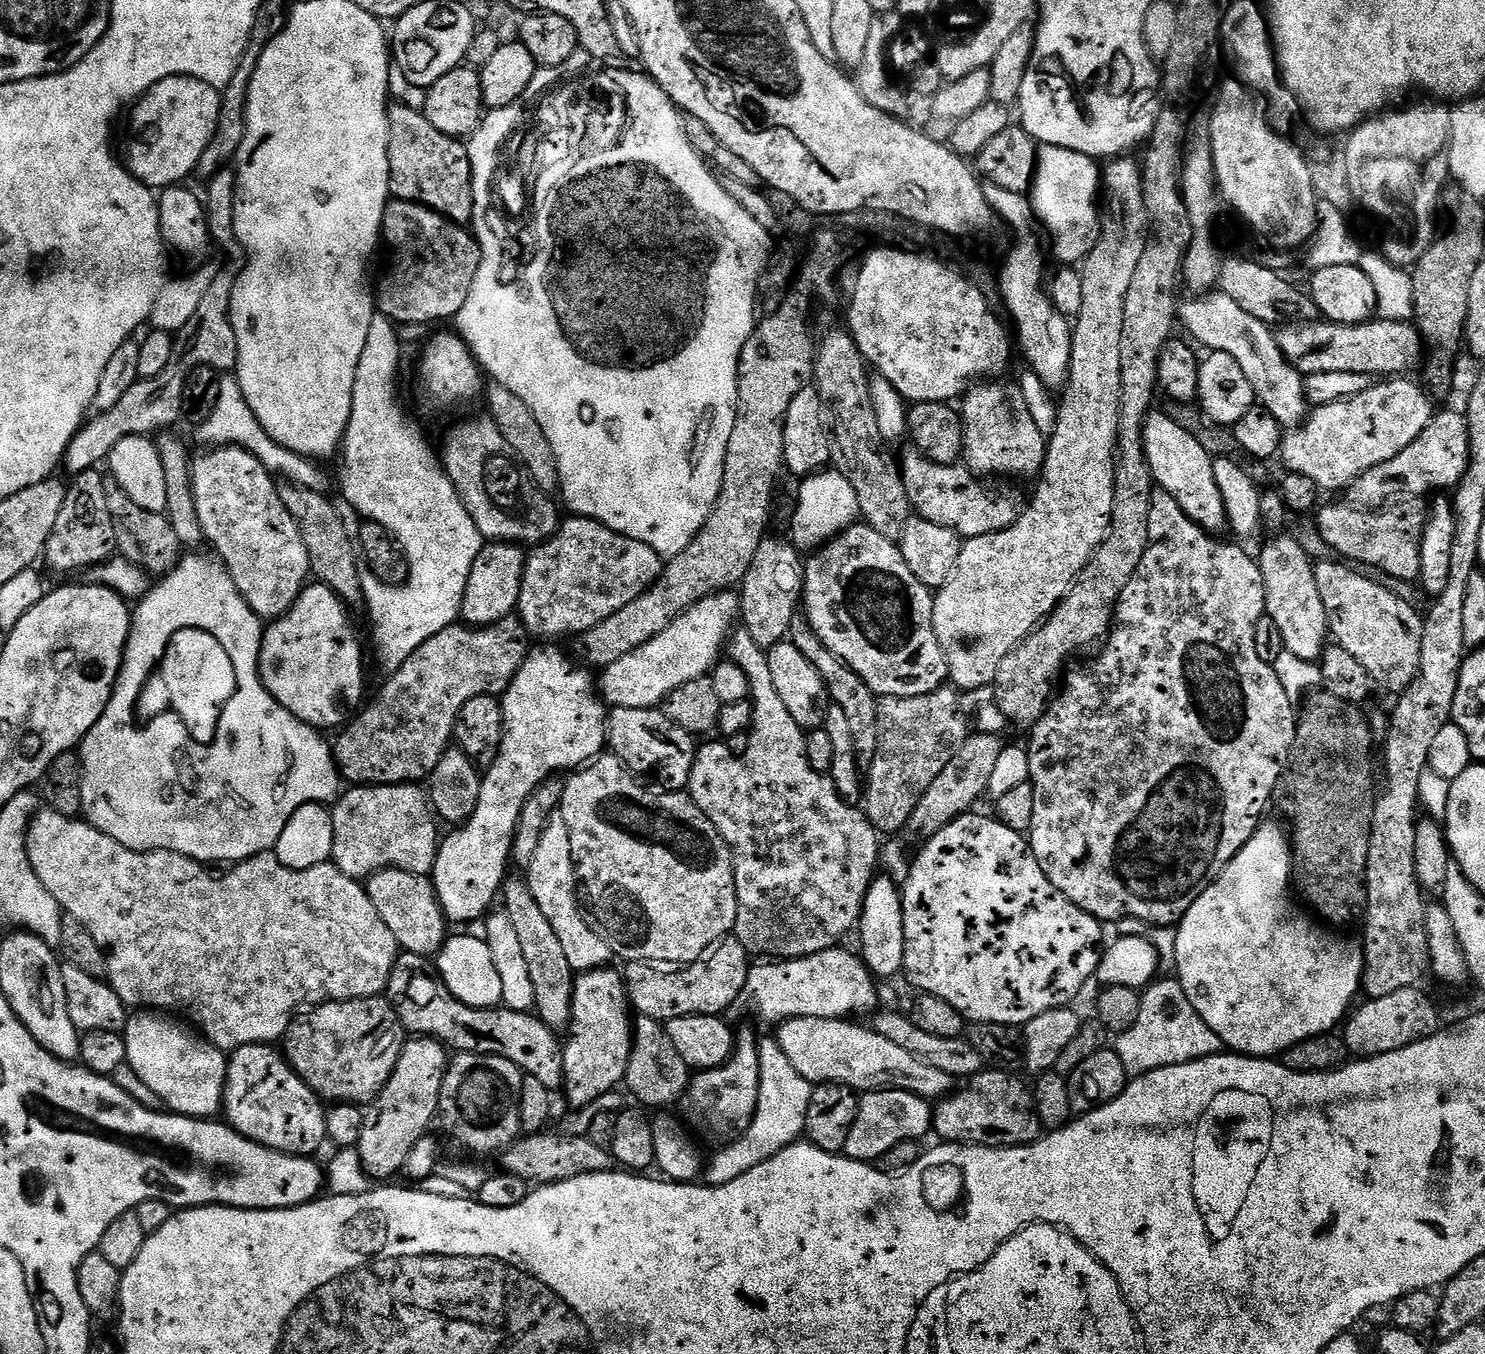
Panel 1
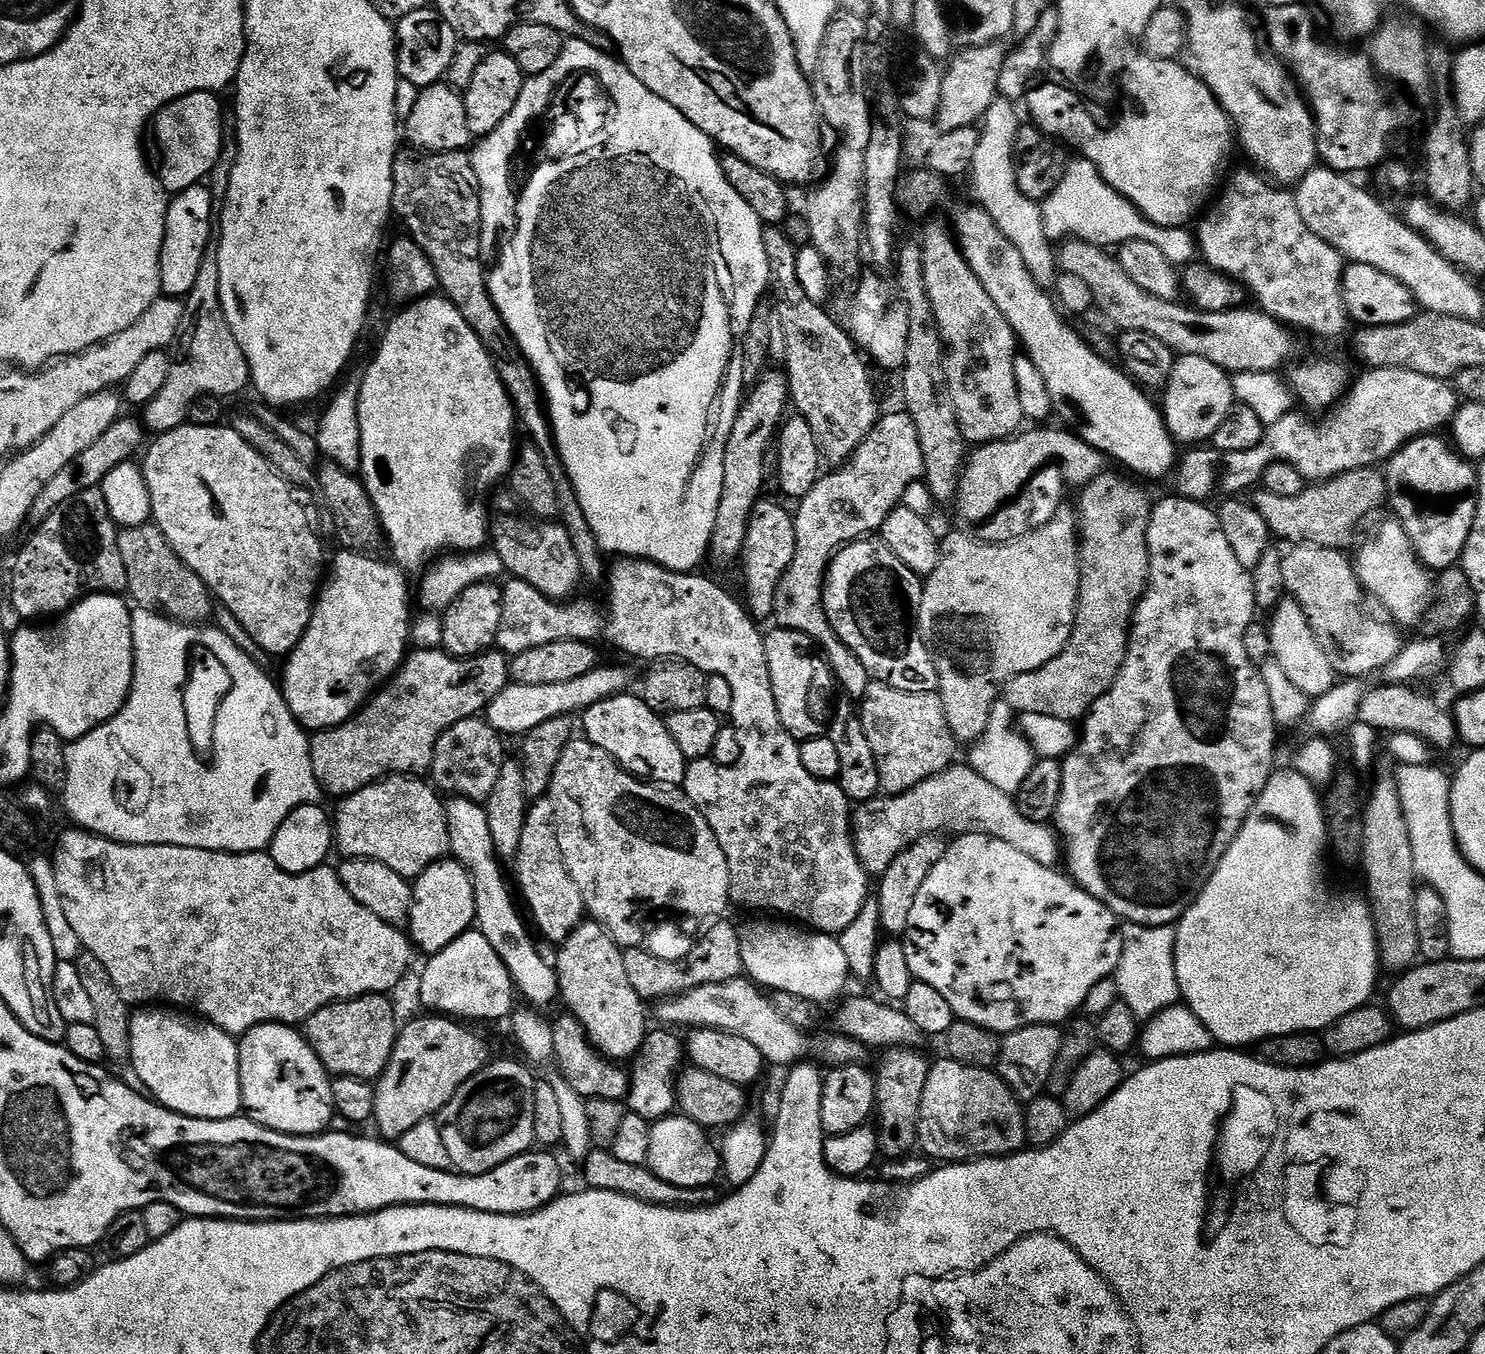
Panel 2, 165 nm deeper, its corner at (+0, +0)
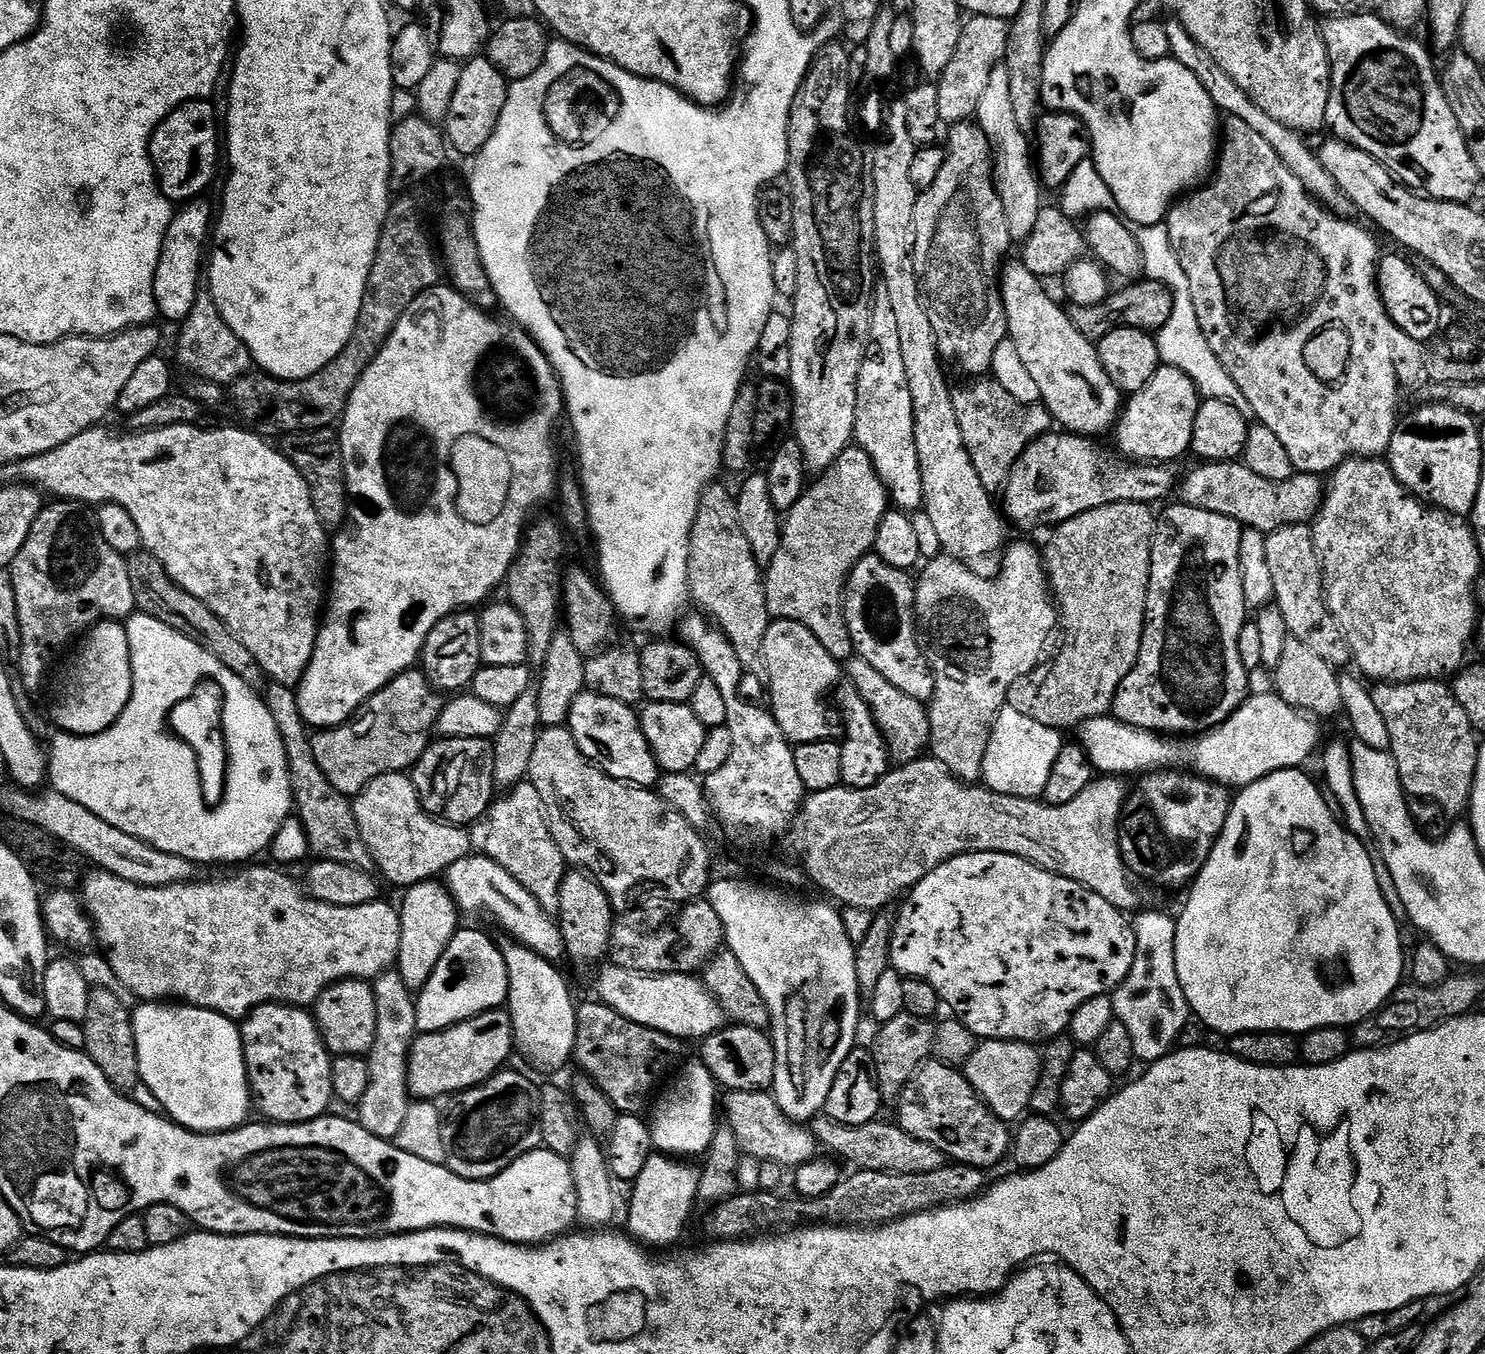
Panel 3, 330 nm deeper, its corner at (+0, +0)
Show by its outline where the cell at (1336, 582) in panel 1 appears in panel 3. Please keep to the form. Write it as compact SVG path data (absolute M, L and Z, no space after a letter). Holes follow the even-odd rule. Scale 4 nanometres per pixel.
M1287 524L1276 532L1270 532L1264 538L1266 546L1266 562L1270 564L1270 578L1274 578L1274 604L1280 609L1282 618L1286 620L1289 633L1295 639L1307 641L1326 621L1326 605L1322 595L1322 580L1318 575L1320 559L1316 556L1312 530L1308 524Z

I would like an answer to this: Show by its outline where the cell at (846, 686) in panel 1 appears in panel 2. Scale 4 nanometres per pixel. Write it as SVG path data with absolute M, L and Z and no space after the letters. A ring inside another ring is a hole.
M907 411L881 415L870 434L844 464L830 474L821 475L814 490L806 494L794 508L794 538L796 549L782 582L778 582L778 594L774 594L772 616L781 628L798 630L812 639L832 670L833 681L844 687L848 698L863 698L872 676L858 662L858 658L838 638L830 626L824 609L824 575L828 572L837 552L846 544L863 540L879 533L886 518L901 507L906 486L910 486L924 474L922 444L918 442L918 430Z

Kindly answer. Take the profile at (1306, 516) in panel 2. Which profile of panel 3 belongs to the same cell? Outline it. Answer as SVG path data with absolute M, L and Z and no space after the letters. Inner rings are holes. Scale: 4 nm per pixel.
M1200 462L1197 468L1189 470L1178 484L1179 499L1198 510L1210 510L1210 514L1222 514L1234 518L1244 528L1257 528L1262 533L1276 532L1287 524L1308 524L1320 511L1322 503L1322 480L1316 474L1293 474L1289 480L1279 484L1266 478L1258 478L1254 470L1247 468L1243 462Z

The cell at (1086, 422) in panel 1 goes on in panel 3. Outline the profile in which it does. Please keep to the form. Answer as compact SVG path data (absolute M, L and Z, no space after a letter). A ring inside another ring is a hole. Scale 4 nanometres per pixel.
M1011 544L1003 549L1004 561L996 580L983 580L976 573L979 571L941 554L923 565L924 573L915 581L916 641L936 677L936 695L928 708L928 720L932 724L928 739L930 752L943 768L965 782L981 779L988 734L997 714L1005 707L1010 686L1027 672L1037 671L1039 664L1036 663L1048 644L1048 635L1058 624L1058 609L1050 595L1041 549L1032 544Z

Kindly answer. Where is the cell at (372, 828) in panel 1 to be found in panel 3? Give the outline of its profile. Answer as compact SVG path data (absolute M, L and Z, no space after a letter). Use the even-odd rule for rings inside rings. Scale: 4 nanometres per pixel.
M403 772L382 774L370 781L351 803L362 842L373 856L379 875L397 884L400 890L412 888L423 880L437 879L447 873L454 862L473 851L467 827L440 818L435 820L431 816L433 813L420 805L420 795L412 785L411 775Z

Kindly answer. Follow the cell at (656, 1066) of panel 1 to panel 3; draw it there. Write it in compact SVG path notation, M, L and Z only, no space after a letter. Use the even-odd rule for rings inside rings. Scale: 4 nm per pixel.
M729 1091L724 1100L724 1108L728 1111L727 1127L734 1130L740 1143L741 1153L753 1156L758 1161L781 1164L784 1168L795 1170L808 1160L815 1159L818 1145L811 1131L803 1123L788 1120L778 1106L771 1091L734 1092Z

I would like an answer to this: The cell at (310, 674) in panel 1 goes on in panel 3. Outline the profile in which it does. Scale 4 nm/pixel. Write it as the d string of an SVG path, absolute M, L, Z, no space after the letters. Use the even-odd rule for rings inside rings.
M440 286L435 290L429 290L423 296L418 297L408 309L402 314L400 321L394 326L392 333L388 335L388 340L380 347L380 353L372 359L371 364L362 374L362 378L358 382L358 386L354 386L354 390L348 399L348 408L344 411L342 419L338 424L338 435L340 438L340 449L342 450L342 458L344 459L344 485L348 487L348 495L355 503L349 507L348 519L346 523L335 533L336 541L330 544L330 591L326 596L326 611L322 616L322 623L319 632L316 634L316 645L314 646L314 654L310 658L310 662L306 666L304 676L300 680L298 687L295 689L298 710L304 723L313 729L337 728L342 722L351 720L352 715L364 703L371 698L378 690L382 690L388 685L392 679L398 674L409 671L413 667L412 664L421 659L424 643L430 634L430 630L434 630L434 626L438 626L438 622L442 622L442 618L446 618L451 612L461 610L472 610L477 606L483 605L489 599L495 588L499 589L503 585L505 578L508 576L510 566L516 563L516 556L520 553L520 546L524 539L525 531L530 523L532 508L536 508L539 504L544 504L548 499L553 499L554 493L558 488L558 479L556 480L556 444L552 439L556 436L556 423L562 420L562 413L565 411L564 392L560 388L560 379L556 376L556 371L552 368L552 363L548 360L548 355L537 346L535 339L529 336L523 328L515 323L499 324L496 320L491 320L489 313L476 305L469 303L460 292L451 286Z

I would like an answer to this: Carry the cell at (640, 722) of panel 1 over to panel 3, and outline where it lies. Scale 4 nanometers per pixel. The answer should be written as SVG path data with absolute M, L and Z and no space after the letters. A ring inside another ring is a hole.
M585 690L580 693L578 698L574 698L566 726L572 731L572 737L578 746L578 750L582 750L584 757L591 764L595 764L596 767L604 771L610 778L622 780L626 784L634 784L637 788L652 788L661 779L660 767L646 742L646 736L642 734L640 717L633 705L623 704L614 698L606 698L596 692Z

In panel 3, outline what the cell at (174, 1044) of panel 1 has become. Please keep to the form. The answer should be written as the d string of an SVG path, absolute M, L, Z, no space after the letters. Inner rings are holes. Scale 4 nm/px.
M140 1002L135 1006L137 1008L134 1008L132 1012L132 1029L138 1050L138 1070L143 1087L146 1086L152 1091L153 1098L161 1104L159 1107L177 1124L181 1124L183 1128L188 1128L191 1132L230 1132L233 1128L241 1127L249 1119L248 1107L253 1107L254 1097L248 1087L248 1071L244 1065L244 1043L240 1040L240 1029L237 1021L228 1019L221 1012L195 1008L193 1004L183 1002Z

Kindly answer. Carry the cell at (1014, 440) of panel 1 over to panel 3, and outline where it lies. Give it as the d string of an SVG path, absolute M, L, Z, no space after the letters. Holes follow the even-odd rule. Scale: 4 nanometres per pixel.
M961 122L951 125L947 130L948 144L942 171L938 178L934 178L934 186L923 189L916 198L912 265L918 278L920 298L924 301L924 309L934 330L936 351L945 361L953 360L957 370L965 372L968 378L980 378L991 373L994 350L1008 336L998 269L1014 241L1000 196L996 193L996 182L992 179L992 147L986 134L982 134L979 124L975 122Z

